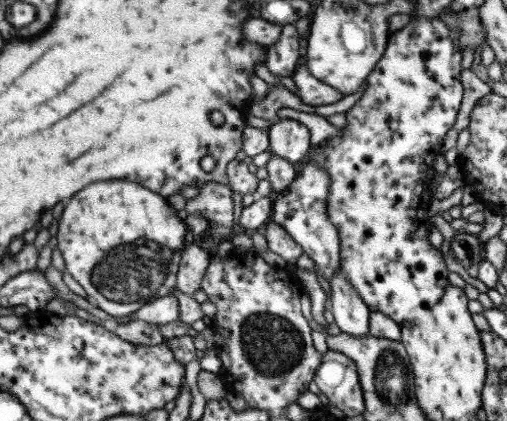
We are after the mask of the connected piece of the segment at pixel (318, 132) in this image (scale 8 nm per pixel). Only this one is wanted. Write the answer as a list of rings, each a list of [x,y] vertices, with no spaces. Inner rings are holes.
[[[282,107],[277,112],[277,115],[283,120],[291,118],[305,124],[311,133],[311,141],[313,146],[318,145],[325,139],[340,133],[340,129],[335,128],[335,126],[333,126],[326,117],[319,116],[308,109],[297,111],[296,109],[291,109],[290,107]]]

